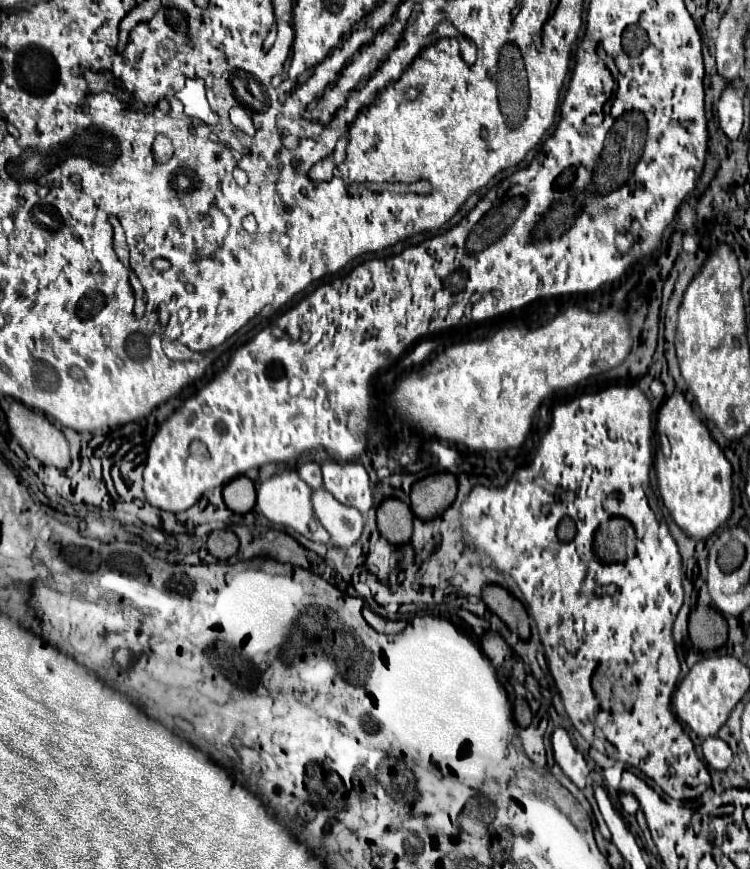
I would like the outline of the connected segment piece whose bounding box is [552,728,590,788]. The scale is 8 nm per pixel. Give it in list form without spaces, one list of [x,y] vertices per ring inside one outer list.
[[[564,728],[554,730],[552,734],[552,750],[554,750],[554,760],[558,762],[558,766],[562,768],[562,772],[578,786],[584,788],[586,786],[586,778],[588,778],[588,766],[584,756],[572,746],[570,736]]]

